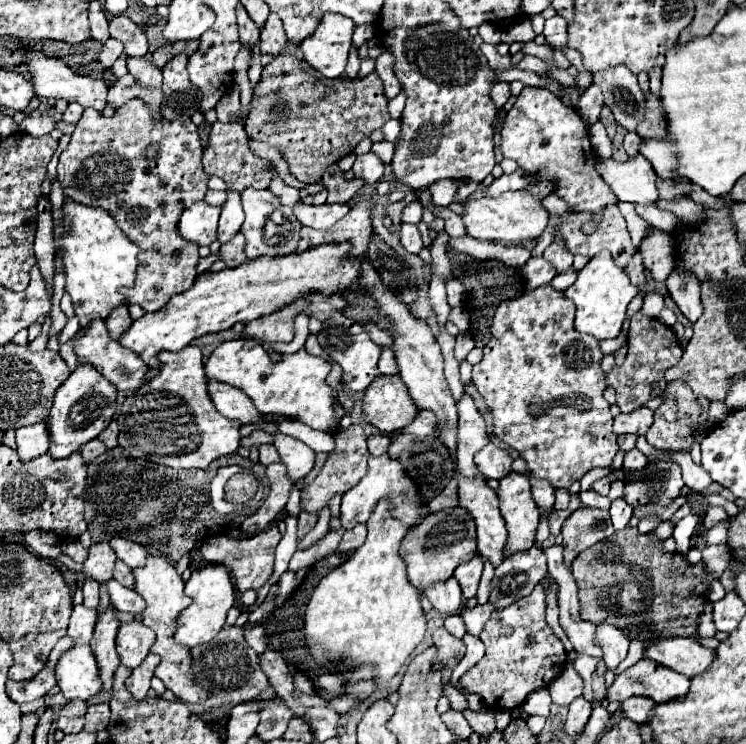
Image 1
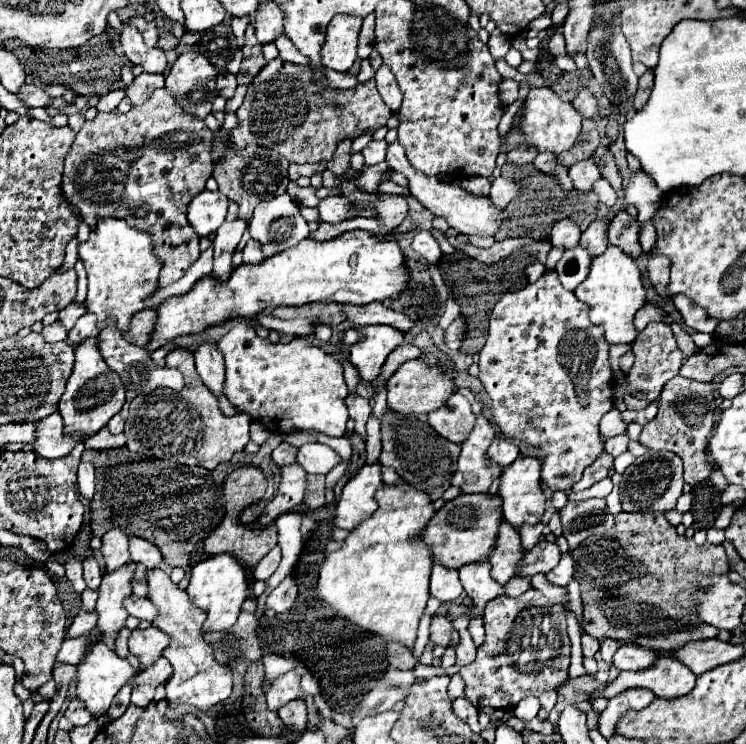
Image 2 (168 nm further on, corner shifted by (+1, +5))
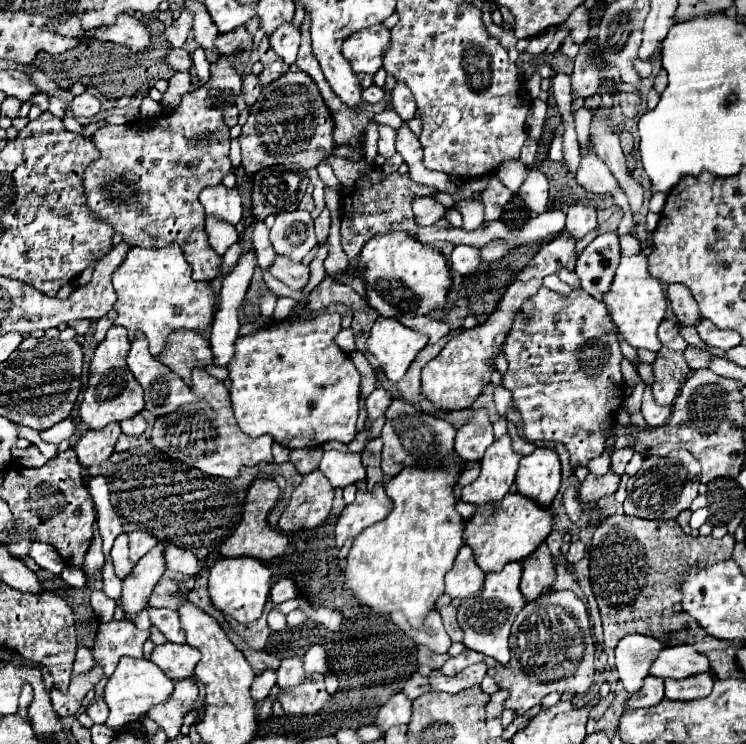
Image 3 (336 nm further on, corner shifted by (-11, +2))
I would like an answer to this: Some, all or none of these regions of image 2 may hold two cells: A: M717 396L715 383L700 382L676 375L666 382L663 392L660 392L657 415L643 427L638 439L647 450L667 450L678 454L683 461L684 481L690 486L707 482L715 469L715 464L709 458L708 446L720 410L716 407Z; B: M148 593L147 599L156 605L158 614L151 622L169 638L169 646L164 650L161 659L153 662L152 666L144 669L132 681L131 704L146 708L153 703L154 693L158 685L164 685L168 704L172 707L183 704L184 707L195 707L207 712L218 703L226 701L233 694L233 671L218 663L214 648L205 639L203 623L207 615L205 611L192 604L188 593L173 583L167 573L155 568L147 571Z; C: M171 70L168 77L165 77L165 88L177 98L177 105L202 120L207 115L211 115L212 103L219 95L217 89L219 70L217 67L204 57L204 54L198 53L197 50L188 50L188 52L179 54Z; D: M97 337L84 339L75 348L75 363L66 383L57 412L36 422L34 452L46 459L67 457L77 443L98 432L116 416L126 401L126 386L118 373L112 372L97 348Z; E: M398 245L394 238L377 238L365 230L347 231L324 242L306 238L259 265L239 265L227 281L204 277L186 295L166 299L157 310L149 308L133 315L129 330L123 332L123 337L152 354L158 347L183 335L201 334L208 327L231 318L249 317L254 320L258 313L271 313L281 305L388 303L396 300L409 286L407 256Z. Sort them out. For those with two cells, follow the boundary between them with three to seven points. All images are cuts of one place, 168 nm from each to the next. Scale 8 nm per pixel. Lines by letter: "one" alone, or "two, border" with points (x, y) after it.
A: one
B: two, border (163, 655), (172, 667), (172, 674), (164, 682), (165, 685)
C: one
D: two, border (57, 412), (61, 416), (65, 432), (72, 434), (80, 431), (86, 436)
E: two, border (157, 310), (155, 325), (152, 328), (151, 337), (146, 348)

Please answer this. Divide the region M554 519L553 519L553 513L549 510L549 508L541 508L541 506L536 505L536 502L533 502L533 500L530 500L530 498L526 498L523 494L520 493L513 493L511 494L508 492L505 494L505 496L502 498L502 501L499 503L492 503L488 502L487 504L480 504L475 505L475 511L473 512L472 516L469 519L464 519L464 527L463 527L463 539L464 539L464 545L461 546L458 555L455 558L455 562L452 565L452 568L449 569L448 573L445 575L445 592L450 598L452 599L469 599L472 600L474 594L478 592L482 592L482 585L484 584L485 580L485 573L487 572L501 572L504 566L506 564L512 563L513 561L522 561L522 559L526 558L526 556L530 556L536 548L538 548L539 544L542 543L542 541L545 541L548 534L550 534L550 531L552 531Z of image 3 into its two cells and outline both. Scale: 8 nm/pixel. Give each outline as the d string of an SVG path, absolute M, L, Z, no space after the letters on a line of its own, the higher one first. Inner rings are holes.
M508 492L499 503L475 505L469 519L464 519L464 545L473 552L481 571L501 572L506 564L530 556L552 531L554 519L549 508L541 508L523 494Z
M461 546L452 568L445 575L445 592L452 599L472 600L474 594L482 592L485 573L477 567L473 552Z

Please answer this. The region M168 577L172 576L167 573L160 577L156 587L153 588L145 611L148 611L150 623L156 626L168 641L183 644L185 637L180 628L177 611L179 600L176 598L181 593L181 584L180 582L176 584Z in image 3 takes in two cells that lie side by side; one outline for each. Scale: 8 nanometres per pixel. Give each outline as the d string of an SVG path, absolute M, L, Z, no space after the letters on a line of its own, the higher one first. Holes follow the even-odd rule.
M165 574L160 577L156 587L153 588L149 599L149 605L154 608L169 608L177 609L179 603L177 595L181 593L181 584L176 584L174 580L170 580L170 574Z
M147 605L145 611L148 611L150 623L156 626L170 642L175 644L185 643L184 633L182 633L177 609L154 608Z

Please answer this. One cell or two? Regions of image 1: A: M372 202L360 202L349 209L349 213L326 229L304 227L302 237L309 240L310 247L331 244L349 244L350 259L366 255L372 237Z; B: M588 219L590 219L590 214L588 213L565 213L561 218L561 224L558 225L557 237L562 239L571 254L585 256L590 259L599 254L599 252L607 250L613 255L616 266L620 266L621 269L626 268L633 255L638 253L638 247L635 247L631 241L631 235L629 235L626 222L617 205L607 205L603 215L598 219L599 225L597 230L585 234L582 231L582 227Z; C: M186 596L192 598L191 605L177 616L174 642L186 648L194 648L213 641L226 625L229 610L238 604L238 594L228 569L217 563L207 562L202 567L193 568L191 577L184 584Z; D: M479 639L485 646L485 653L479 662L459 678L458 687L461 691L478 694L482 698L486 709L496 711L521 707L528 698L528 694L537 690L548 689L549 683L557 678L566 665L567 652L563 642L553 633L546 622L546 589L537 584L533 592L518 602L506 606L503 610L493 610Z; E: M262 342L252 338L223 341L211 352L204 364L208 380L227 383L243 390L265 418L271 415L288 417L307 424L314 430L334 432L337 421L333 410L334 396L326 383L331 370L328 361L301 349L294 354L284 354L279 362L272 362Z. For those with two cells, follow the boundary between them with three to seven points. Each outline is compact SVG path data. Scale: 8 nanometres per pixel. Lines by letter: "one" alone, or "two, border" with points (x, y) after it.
A: one
B: one
C: one
D: one
E: one

